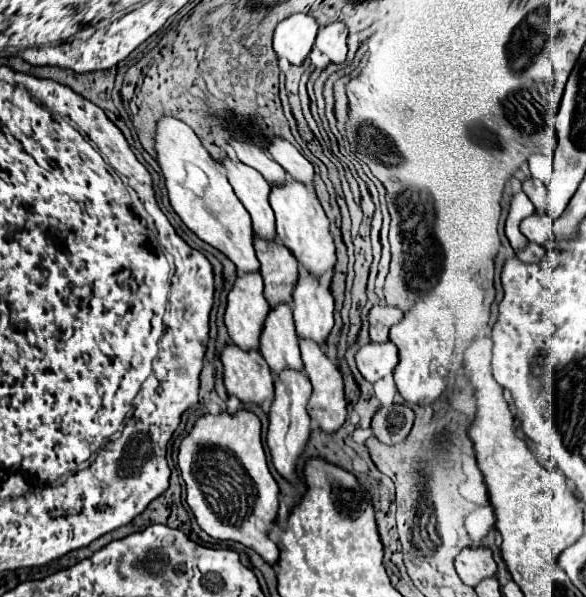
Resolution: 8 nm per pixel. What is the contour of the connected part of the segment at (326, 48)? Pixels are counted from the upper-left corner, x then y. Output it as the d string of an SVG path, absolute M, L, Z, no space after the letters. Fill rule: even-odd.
M343 22L321 26L315 38L315 46L327 54L333 64L343 64L347 58L347 26Z

